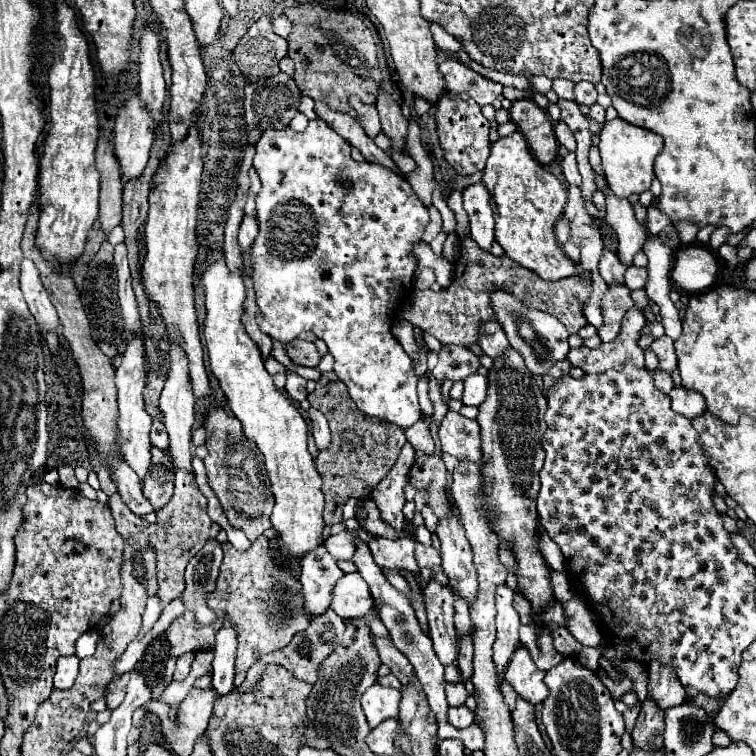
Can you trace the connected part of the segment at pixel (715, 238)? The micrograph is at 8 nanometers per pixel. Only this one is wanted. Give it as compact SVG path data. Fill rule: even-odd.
M715 229L713 231L713 235L711 235L711 247L717 251L723 243L727 243L727 245L737 245L741 239L745 237L745 231L741 231L741 233L737 233L737 235L733 235L733 233L729 233L727 229Z

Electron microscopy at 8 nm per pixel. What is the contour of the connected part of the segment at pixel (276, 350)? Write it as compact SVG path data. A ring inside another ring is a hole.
M275 341L275 343L273 343L273 351L271 351L271 355L273 355L279 363L285 365L286 373L294 371L291 365L292 361L289 358L289 355L287 355L287 351L285 351L285 345L283 345L281 341Z

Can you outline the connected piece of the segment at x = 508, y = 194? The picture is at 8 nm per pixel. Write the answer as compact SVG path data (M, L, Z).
M519 131L509 137L499 137L491 145L491 155L483 169L483 183L491 193L495 209L495 241L515 263L551 281L583 271L575 269L577 265L563 253L553 231L555 221L565 209L567 191L553 173L533 159L525 137Z

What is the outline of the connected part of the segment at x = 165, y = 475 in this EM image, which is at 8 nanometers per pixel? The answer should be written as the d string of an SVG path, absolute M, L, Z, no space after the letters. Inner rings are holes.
M153 447L151 455L153 455L151 465L149 465L149 471L143 479L143 483L145 483L143 493L153 503L155 509L161 509L163 505L167 505L167 501L173 495L175 467L173 467L173 463L169 461L169 457L163 449Z

